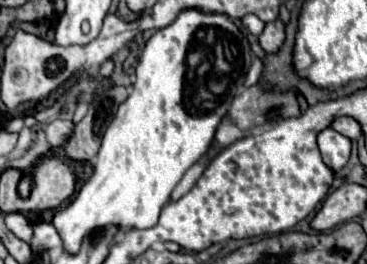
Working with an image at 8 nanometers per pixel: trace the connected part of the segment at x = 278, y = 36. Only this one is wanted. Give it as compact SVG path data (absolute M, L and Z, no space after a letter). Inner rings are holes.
M275 19L275 21L269 21L265 23L265 29L263 33L259 35L259 45L267 51L267 53L275 53L281 43L285 39L285 31L281 27L281 19Z

